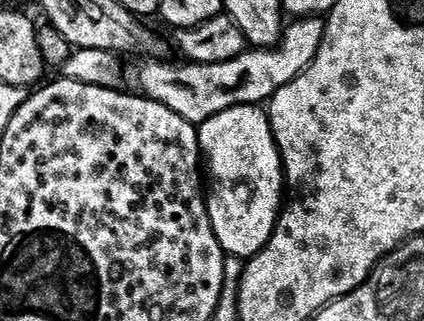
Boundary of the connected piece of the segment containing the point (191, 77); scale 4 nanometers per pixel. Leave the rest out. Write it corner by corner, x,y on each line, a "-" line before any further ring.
306,16
289,21
283,27
280,41
271,48
245,48
230,60
188,62
184,66
170,66
165,60
148,60
140,70
139,89
188,122
199,124
231,106
250,106
271,98
282,84
294,80
294,76
314,60
323,35
324,18

